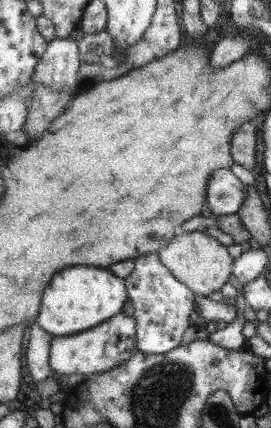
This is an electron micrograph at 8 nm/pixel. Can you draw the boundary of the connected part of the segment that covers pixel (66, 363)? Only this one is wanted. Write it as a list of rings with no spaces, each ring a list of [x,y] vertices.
[[[120,312],[112,319],[98,324],[97,327],[90,328],[72,336],[54,336],[50,340],[48,351],[48,366],[51,372],[70,376],[70,374],[94,375],[118,366],[128,360],[130,356],[136,354],[136,322],[132,316]]]

